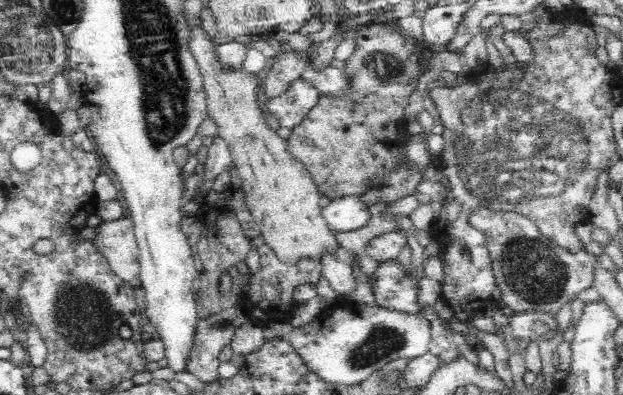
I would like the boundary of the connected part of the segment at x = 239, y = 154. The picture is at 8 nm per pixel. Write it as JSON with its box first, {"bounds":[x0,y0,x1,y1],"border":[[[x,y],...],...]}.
{"bounds":[190,18,342,266],"border":[[[197,18],[190,20],[190,26],[190,49],[202,72],[208,118],[217,124],[217,135],[228,142],[232,164],[242,178],[246,206],[259,226],[265,245],[285,265],[313,261],[321,266],[324,257],[334,256],[342,245],[322,216],[321,196],[312,176],[289,156],[286,140],[267,125],[258,107],[256,88],[259,75],[247,74],[241,68],[224,72],[216,59],[215,42],[197,24]]]}

